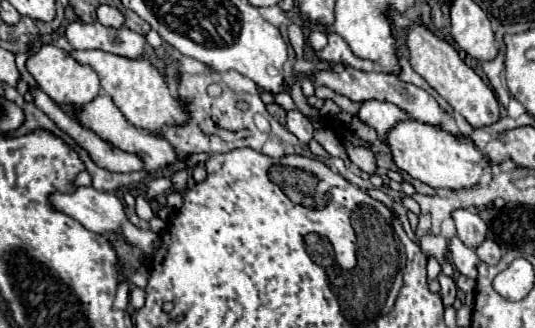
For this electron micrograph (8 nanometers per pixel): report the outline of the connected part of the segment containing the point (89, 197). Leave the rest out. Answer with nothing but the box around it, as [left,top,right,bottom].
[51,186,161,256]

